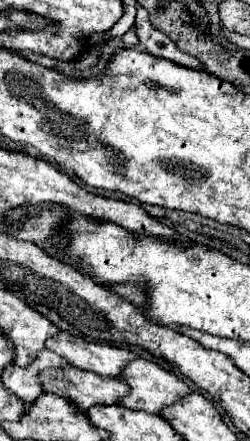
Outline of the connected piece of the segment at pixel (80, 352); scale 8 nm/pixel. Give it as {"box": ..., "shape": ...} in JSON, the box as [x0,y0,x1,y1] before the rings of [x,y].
{"box":[47,332,139,378],"shape":[[[59,332],[55,338],[49,338],[47,348],[67,358],[81,370],[89,370],[109,378],[123,378],[123,370],[127,368],[127,364],[139,358],[139,354],[135,354],[133,350],[117,348],[105,342],[85,342],[85,338],[71,336],[69,332]]]}

